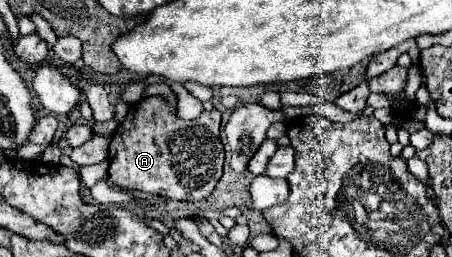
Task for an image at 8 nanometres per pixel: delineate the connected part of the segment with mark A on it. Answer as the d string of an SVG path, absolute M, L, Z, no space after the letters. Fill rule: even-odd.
M144 97L134 103L110 141L108 179L120 189L136 189L166 199L202 201L210 197L222 177L224 147L220 141L218 109L202 111L196 121L182 121L174 115L164 97Z

